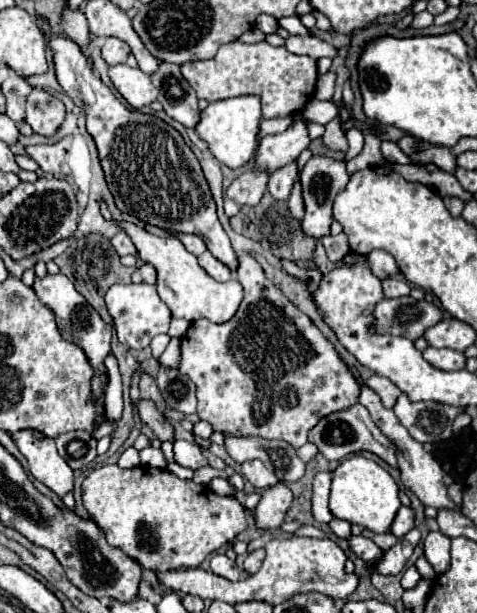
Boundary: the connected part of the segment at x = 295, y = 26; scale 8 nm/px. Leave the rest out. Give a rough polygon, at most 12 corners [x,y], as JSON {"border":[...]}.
{"border":[[281,17],[279,25],[291,35],[307,35],[299,17]]}

